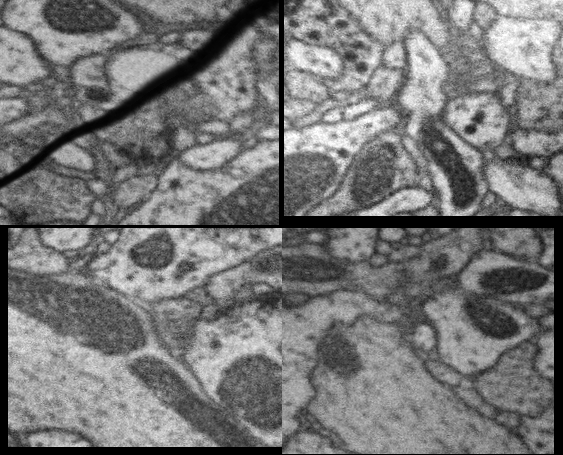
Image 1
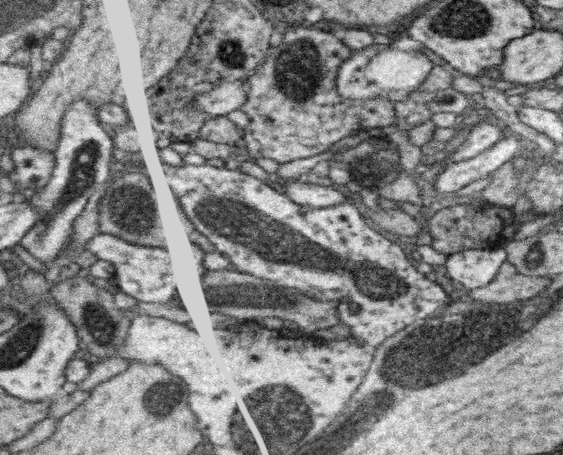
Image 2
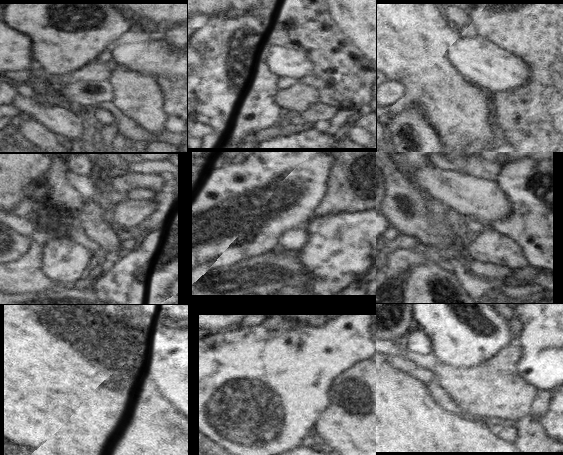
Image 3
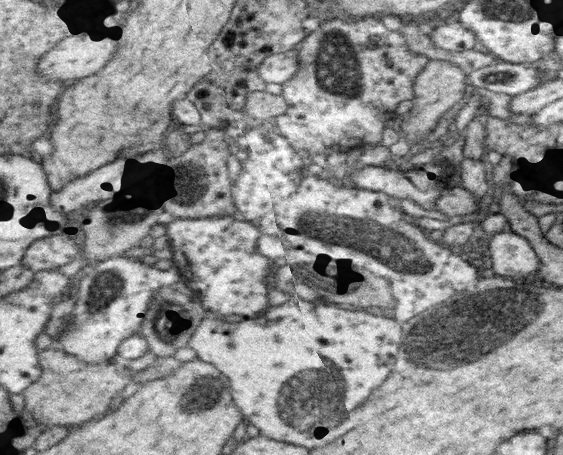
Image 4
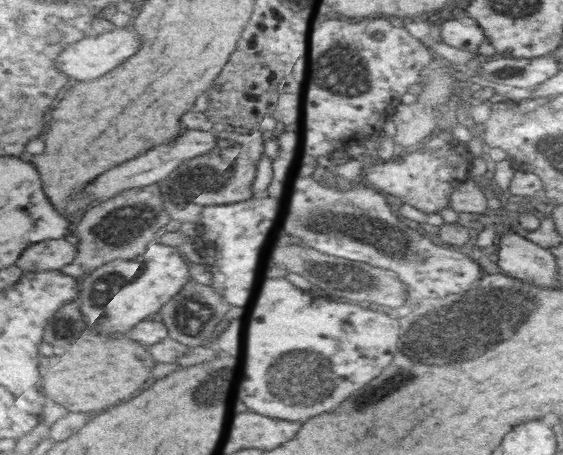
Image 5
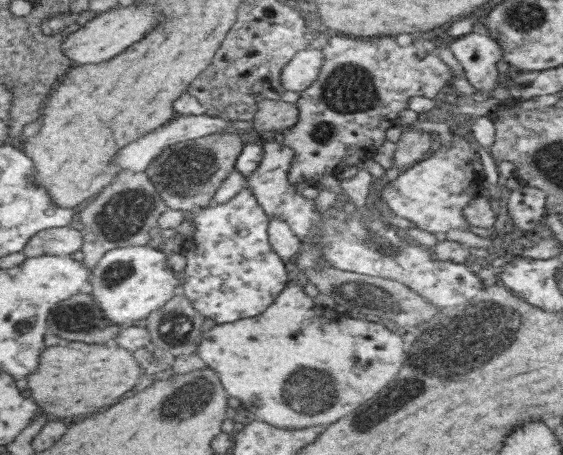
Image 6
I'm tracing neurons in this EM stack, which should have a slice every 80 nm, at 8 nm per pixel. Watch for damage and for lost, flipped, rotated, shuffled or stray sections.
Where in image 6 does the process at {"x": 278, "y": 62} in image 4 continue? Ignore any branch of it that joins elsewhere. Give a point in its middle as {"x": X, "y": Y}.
{"x": 299, "y": 76}

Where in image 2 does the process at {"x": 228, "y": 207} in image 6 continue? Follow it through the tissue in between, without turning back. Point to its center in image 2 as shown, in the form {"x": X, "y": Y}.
{"x": 153, "y": 275}

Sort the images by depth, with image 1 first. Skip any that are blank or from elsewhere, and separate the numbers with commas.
1, 2, 3, 4, 5, 6

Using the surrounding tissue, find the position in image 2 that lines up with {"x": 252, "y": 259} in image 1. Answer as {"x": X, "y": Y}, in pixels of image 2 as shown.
{"x": 279, "y": 292}

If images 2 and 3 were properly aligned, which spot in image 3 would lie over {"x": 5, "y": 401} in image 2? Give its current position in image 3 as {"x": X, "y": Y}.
{"x": 494, "y": 372}

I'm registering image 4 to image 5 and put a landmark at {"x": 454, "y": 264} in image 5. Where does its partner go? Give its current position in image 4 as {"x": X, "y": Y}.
{"x": 452, "y": 269}

